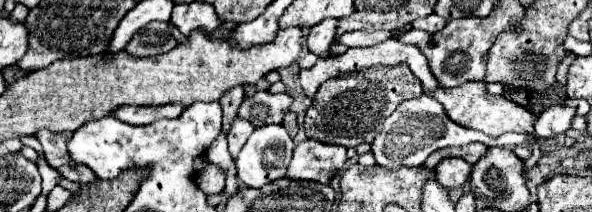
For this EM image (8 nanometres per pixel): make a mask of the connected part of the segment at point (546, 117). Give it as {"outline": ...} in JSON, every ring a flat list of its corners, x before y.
{"outline":[[552,106,552,108,544,110,534,124,534,136,550,138,550,136,566,134,572,128,574,114,576,114,576,110,568,108,568,106]]}

